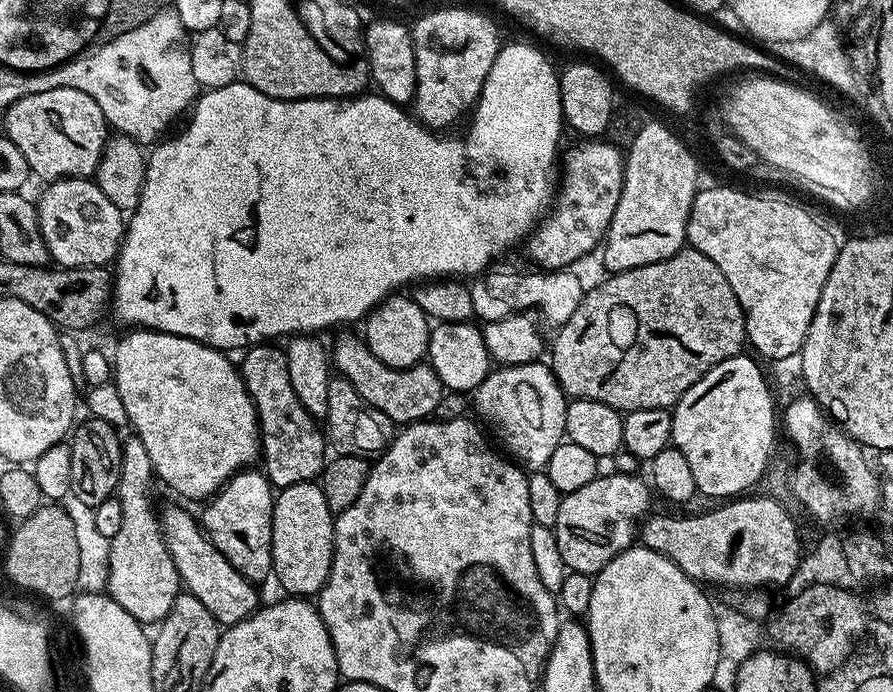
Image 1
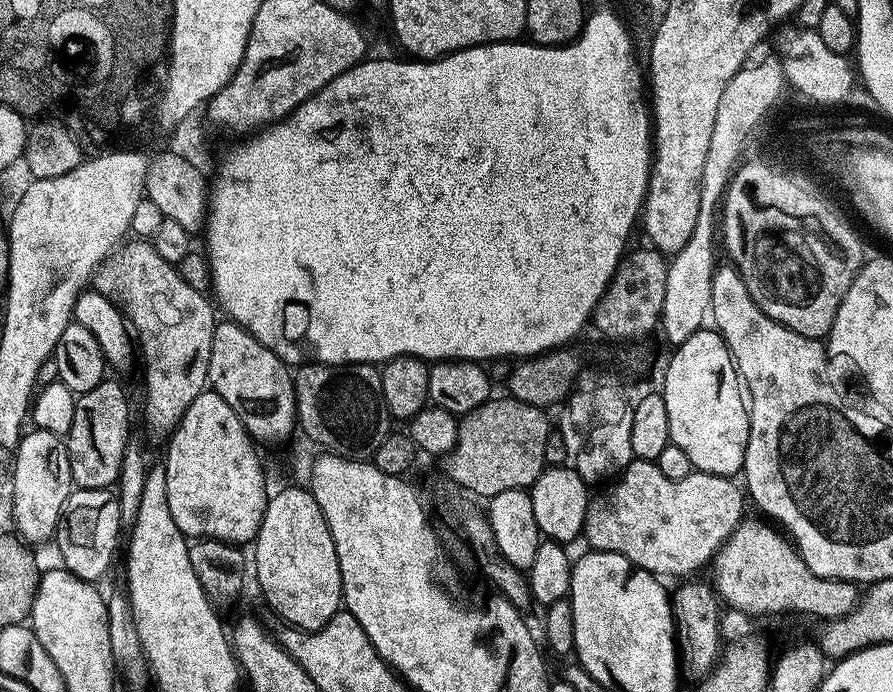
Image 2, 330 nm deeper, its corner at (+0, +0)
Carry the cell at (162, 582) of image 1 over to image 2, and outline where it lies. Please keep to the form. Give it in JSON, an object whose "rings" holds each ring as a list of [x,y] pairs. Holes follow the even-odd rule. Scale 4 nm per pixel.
{"rings":[[[144,238],[129,239],[109,252],[108,257],[97,264],[90,284],[95,292],[119,306],[130,321],[138,337],[139,351],[140,348],[144,351],[144,386],[148,394],[148,401],[144,404],[144,420],[150,431],[170,434],[180,424],[190,402],[194,402],[194,398],[198,398],[208,384],[210,346],[214,346],[214,330],[218,323],[218,312],[213,301],[204,292],[190,286],[179,267],[166,262],[166,258],[158,254],[155,243]]]}

